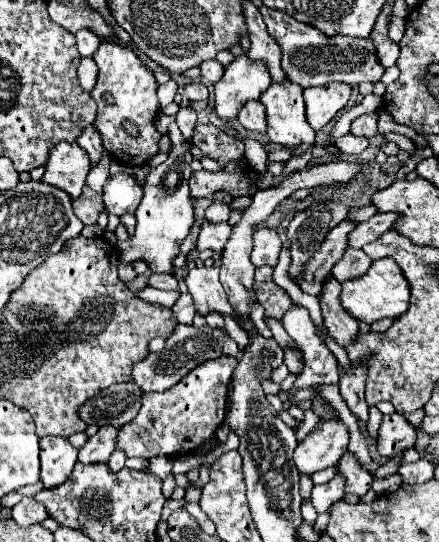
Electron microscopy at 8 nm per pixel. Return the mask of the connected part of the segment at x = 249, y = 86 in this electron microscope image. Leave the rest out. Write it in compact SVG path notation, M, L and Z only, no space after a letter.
M236 57L224 71L224 77L214 83L214 111L222 121L238 119L242 105L250 99L260 99L272 79L262 61Z

